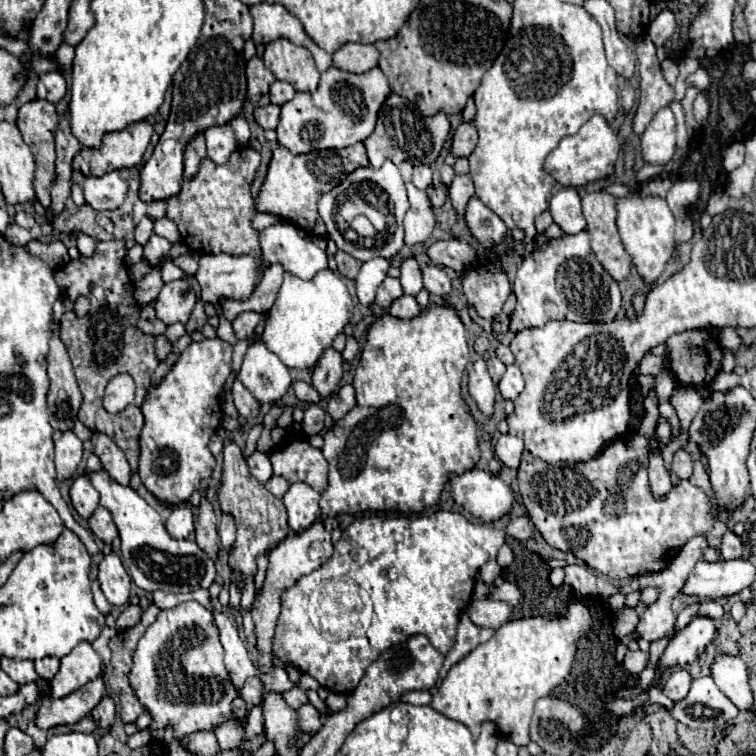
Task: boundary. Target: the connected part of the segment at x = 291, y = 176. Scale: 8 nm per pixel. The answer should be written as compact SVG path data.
M361 142L347 146L343 150L313 150L309 154L293 156L287 148L279 146L273 150L273 158L267 170L265 184L261 186L259 198L257 198L257 210L275 214L297 228L305 230L307 234L315 232L315 224L319 220L317 214L317 200L321 194L335 188L347 174L351 174L355 168L369 166L365 146Z

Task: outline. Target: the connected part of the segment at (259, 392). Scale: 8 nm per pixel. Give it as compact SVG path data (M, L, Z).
M261 341L254 343L247 350L237 378L261 404L277 402L293 382L287 366Z

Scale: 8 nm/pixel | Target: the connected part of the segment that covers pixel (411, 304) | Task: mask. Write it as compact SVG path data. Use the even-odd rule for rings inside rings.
M403 294L399 300L395 300L389 308L389 314L397 316L397 318L415 318L419 312L421 312L421 308L419 308L417 300L407 294Z

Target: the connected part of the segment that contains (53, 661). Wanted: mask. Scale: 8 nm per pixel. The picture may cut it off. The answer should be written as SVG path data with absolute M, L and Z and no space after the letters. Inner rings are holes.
M47 656L47 658L41 658L41 660L35 660L35 670L37 670L37 674L41 678L51 680L57 674L57 670L59 670L59 658Z

